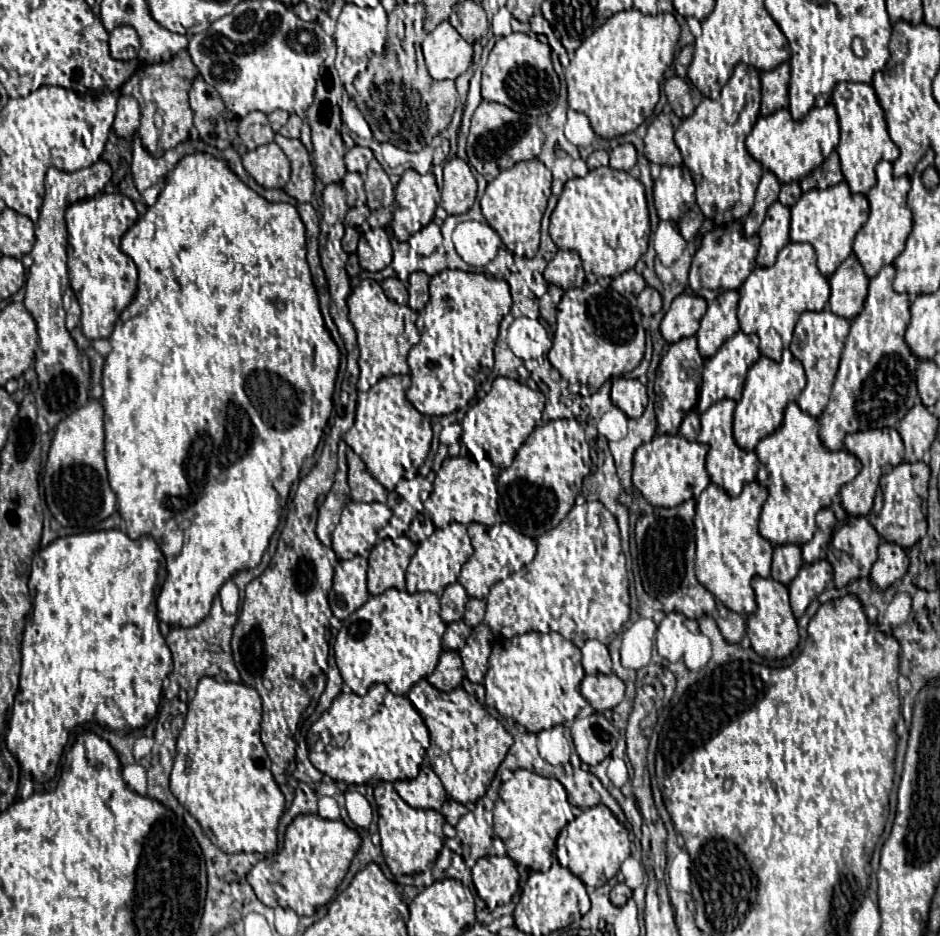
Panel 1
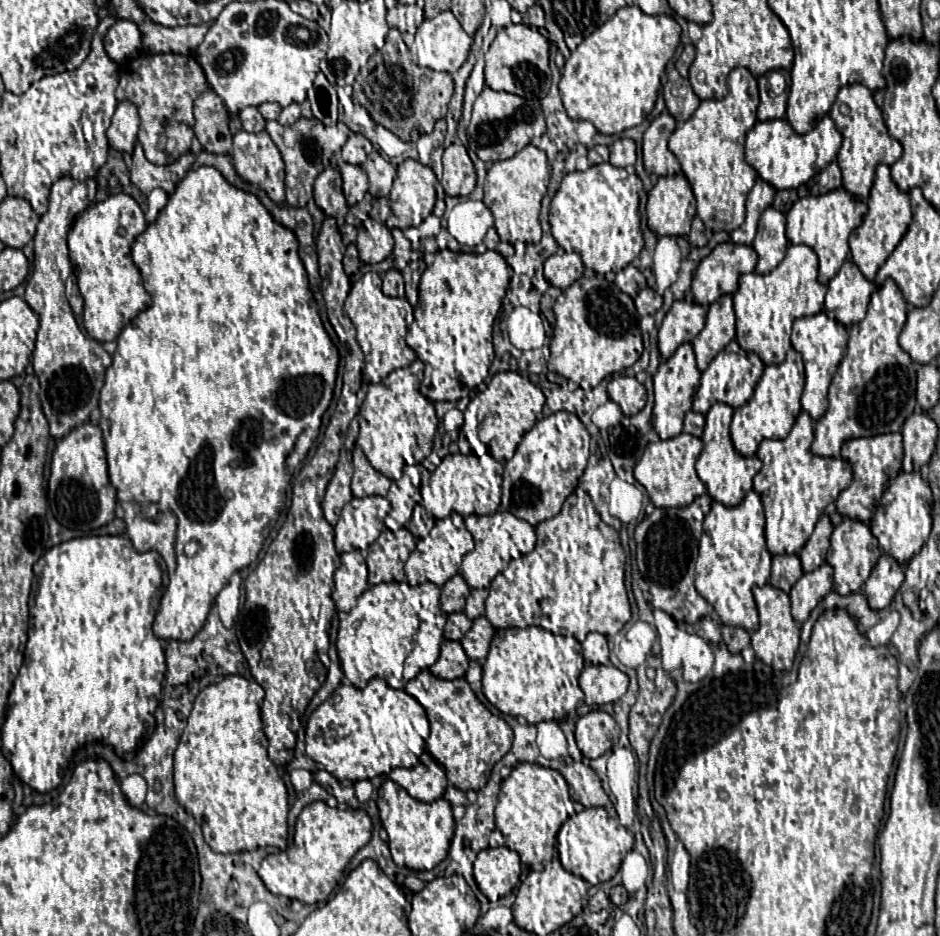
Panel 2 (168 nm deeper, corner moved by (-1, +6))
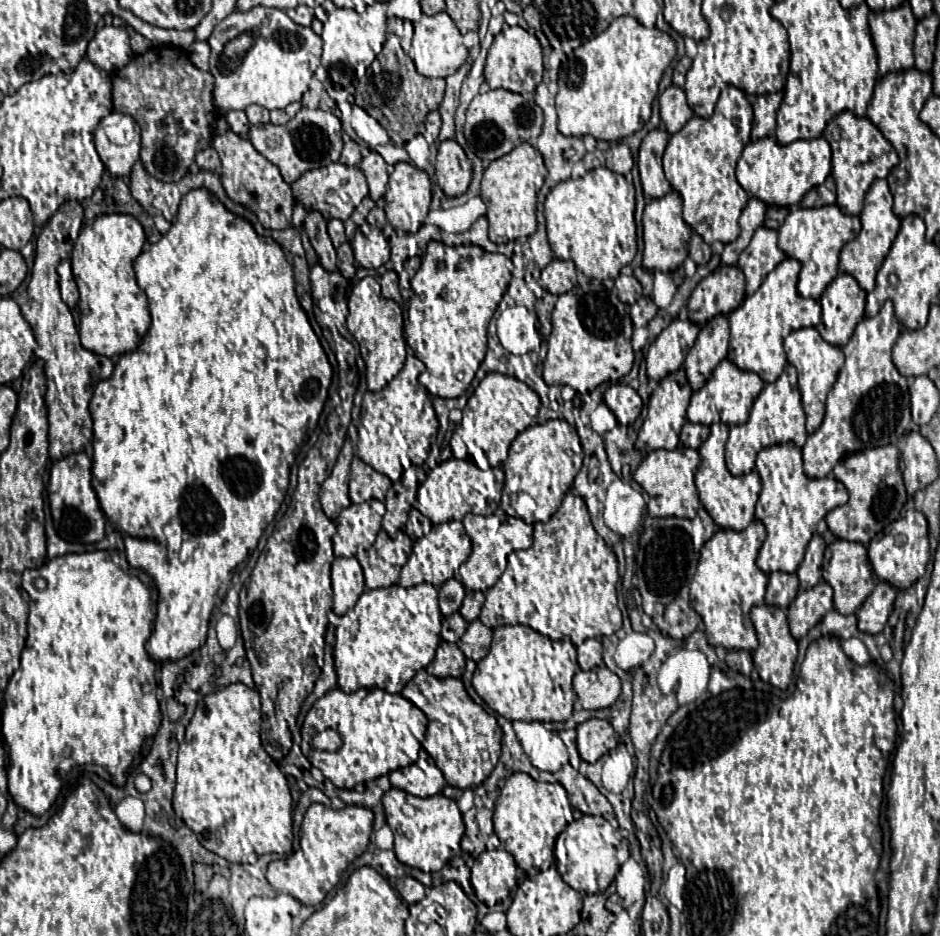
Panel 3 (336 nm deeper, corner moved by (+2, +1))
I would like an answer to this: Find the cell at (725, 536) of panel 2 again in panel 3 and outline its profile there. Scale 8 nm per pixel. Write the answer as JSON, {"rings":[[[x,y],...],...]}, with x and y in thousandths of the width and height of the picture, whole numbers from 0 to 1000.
{"rings":[[[801,557],[790,567],[769,567],[765,565],[756,578],[746,587],[744,606],[735,623],[735,649],[746,657],[750,666],[750,678],[754,689],[767,689],[778,696],[805,693],[805,676],[797,661],[797,653],[803,646],[812,646],[816,614],[805,606],[803,597],[814,578],[814,563]]]}

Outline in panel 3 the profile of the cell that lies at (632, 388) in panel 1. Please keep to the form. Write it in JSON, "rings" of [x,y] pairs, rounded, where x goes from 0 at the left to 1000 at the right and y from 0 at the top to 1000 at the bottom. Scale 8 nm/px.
{"rings":[[[661,409],[648,411],[646,420],[641,420],[641,428],[661,454],[673,452],[680,446],[682,435],[684,435],[678,418],[669,411],[661,411]]]}

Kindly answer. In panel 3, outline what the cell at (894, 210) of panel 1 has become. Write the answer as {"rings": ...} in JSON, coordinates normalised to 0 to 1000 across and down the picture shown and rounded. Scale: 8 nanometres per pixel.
{"rings":[[[931,193],[927,198],[927,202],[922,204],[922,210],[920,210],[920,221],[918,221],[918,228],[916,228],[916,249],[903,257],[897,268],[895,268],[895,279],[893,279],[893,287],[907,294],[914,302],[914,307],[918,311],[929,311],[931,309],[931,294],[941,277],[941,272],[946,270],[948,266],[948,260],[950,255],[954,253],[954,247],[956,247],[956,240],[959,236],[952,232],[950,228],[950,208],[946,204],[946,198],[944,193]]]}

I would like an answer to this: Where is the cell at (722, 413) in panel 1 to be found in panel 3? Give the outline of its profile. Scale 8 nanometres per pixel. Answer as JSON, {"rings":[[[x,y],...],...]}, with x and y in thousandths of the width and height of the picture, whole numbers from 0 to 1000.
{"rings":[[[771,452],[756,454],[754,469],[744,478],[746,497],[739,505],[739,518],[744,525],[744,533],[750,542],[750,546],[756,550],[761,561],[771,567],[790,567],[799,557],[803,548],[803,537],[810,527],[810,512],[807,505],[801,503],[790,510],[780,510],[771,497],[771,473],[773,473],[776,456]]]}

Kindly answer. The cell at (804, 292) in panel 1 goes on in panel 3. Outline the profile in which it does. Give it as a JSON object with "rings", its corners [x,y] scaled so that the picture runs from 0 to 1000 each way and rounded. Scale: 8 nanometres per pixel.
{"rings":[[[835,277],[829,281],[810,302],[810,307],[773,339],[778,351],[776,379],[773,384],[790,396],[805,399],[814,409],[827,407],[829,399],[837,390],[837,381],[833,375],[833,362],[854,349],[869,349],[873,343],[871,322],[850,317],[848,313],[848,296],[852,283],[846,277]]]}

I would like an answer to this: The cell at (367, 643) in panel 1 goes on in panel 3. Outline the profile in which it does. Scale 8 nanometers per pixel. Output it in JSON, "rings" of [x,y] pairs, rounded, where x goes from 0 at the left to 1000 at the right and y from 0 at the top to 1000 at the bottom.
{"rings":[[[456,623],[433,629],[427,625],[390,629],[378,649],[363,659],[359,670],[354,704],[361,736],[376,740],[384,734],[401,734],[414,740],[427,740],[433,728],[459,708],[469,685],[469,661],[465,629]]]}

